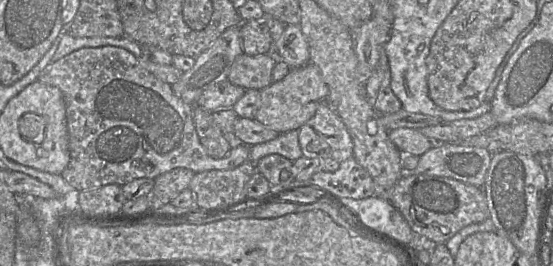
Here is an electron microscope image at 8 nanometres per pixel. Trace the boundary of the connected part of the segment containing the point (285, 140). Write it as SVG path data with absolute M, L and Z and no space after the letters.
M298 130L281 133L271 141L251 146L249 161L254 165L255 171L257 162L270 154L281 155L292 162L302 157Z

